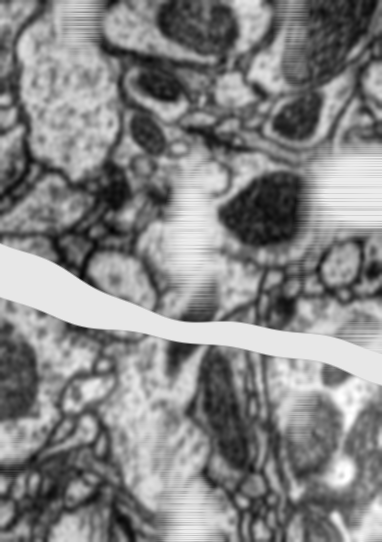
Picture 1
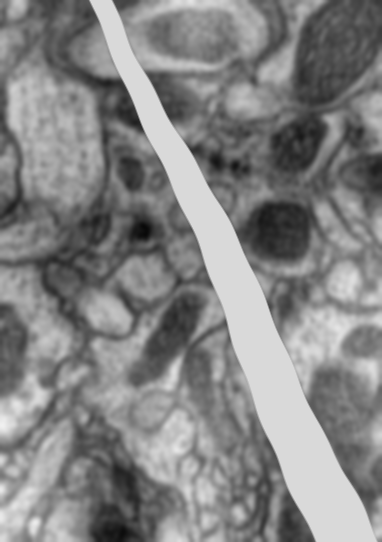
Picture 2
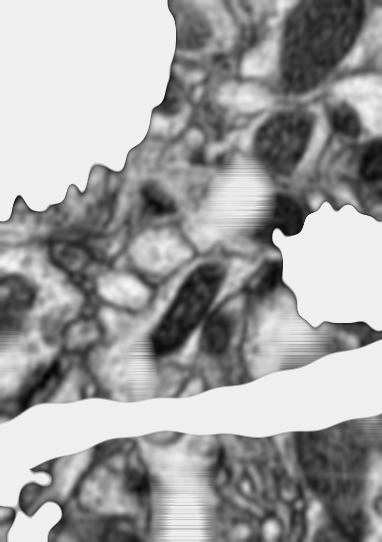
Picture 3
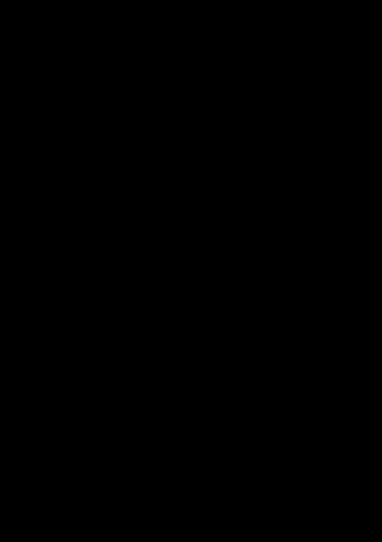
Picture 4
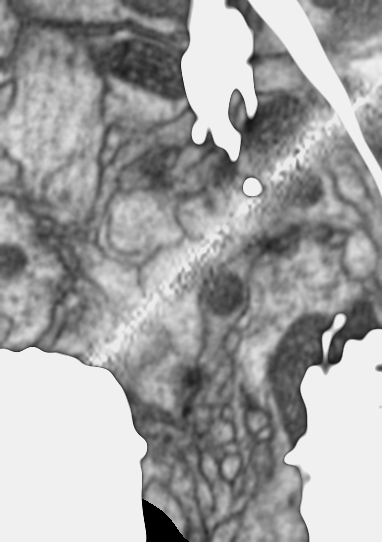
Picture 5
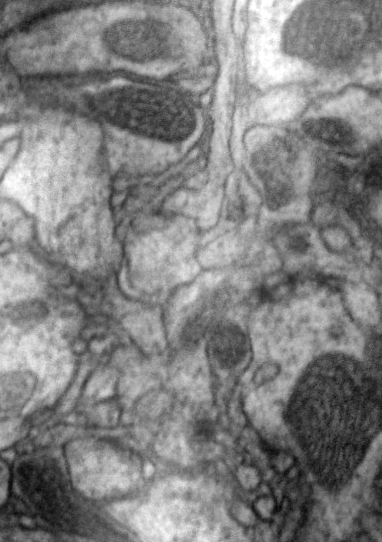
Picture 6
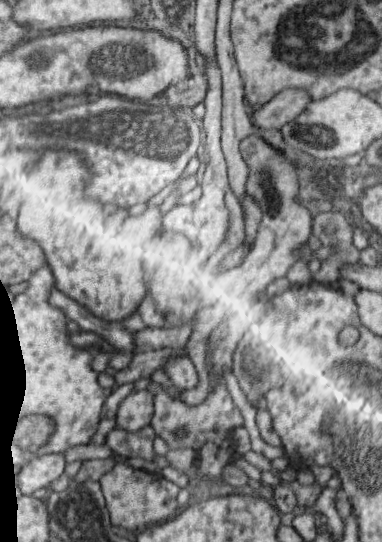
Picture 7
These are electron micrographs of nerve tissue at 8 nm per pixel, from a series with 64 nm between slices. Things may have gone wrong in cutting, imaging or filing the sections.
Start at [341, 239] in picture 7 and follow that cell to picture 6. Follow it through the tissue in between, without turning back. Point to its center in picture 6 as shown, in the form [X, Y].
[326, 214]

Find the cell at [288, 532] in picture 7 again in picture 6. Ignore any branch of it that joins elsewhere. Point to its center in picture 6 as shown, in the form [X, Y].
[245, 514]

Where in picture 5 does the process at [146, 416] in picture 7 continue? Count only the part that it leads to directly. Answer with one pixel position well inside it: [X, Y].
[73, 344]

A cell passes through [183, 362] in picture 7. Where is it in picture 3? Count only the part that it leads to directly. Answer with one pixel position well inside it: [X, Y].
[123, 290]

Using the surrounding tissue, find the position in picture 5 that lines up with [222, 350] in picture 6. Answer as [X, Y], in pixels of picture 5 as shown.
[217, 295]

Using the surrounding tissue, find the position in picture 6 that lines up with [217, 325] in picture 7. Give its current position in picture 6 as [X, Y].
[192, 302]

